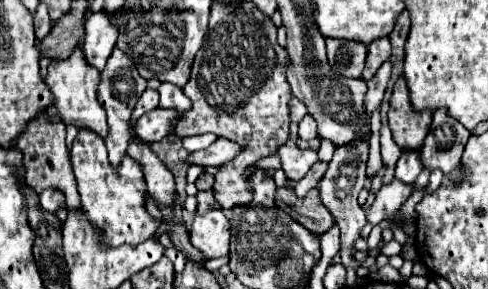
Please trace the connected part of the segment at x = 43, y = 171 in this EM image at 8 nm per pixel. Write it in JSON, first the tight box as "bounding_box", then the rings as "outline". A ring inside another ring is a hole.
{"bounding_box":[17,112,81,210],"outline":[[[41,112],[35,120],[31,120],[17,140],[17,148],[23,154],[23,166],[25,166],[25,184],[31,186],[37,194],[45,188],[57,188],[67,198],[69,210],[81,210],[81,198],[77,192],[73,168],[69,162],[69,154],[65,148],[65,124],[61,124],[61,118],[49,120],[45,112]]]}

